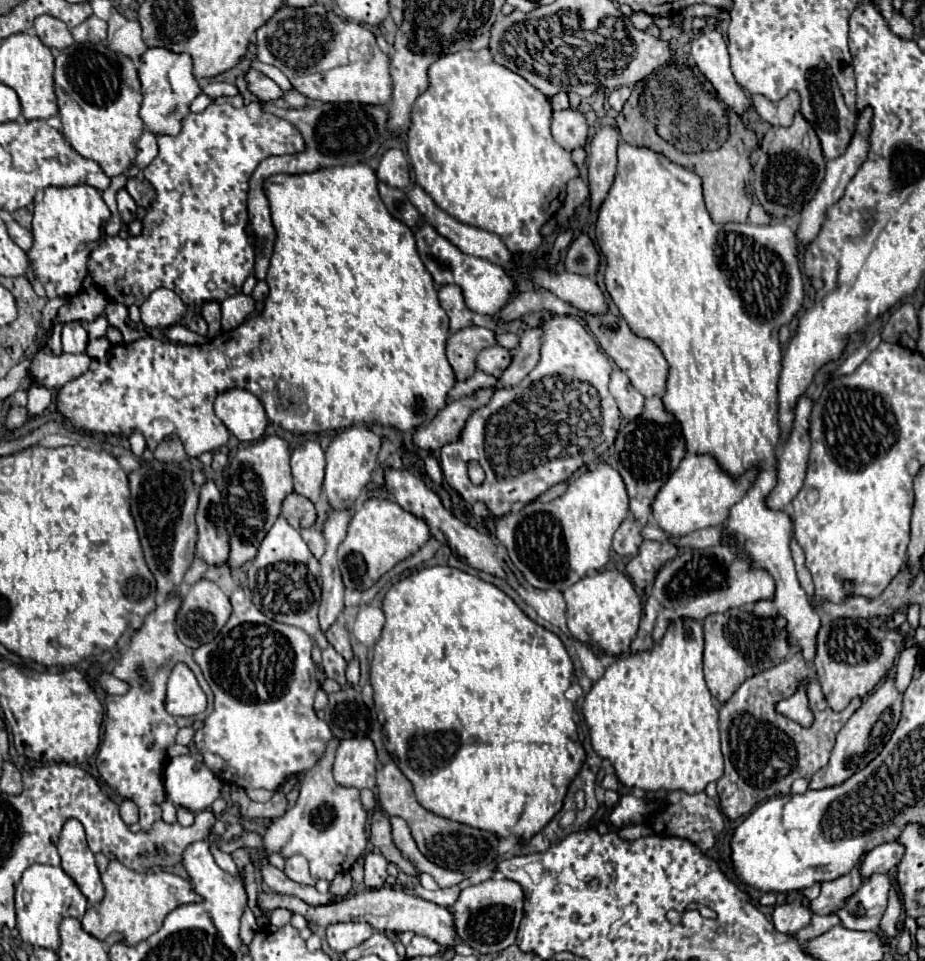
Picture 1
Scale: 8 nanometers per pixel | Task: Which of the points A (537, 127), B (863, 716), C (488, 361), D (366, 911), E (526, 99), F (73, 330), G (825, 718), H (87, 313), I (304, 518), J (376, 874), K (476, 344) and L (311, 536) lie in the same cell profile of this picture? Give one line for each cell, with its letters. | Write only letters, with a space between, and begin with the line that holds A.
A E
B
C
D
F
G
H
I
J
K
L

